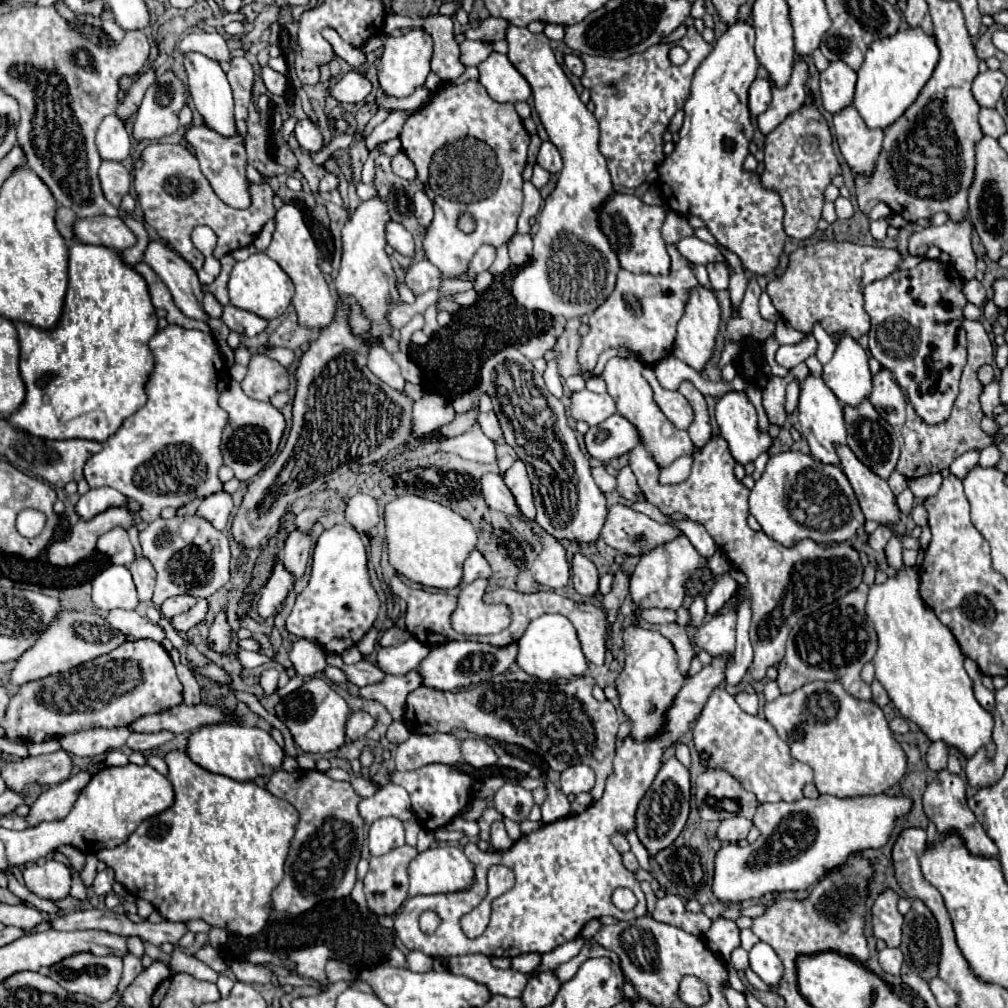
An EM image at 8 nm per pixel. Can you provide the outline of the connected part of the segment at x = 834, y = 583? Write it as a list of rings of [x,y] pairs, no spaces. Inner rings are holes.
[[[723,438],[709,440],[709,444],[693,456],[689,478],[673,486],[663,486],[657,482],[659,466],[651,462],[651,454],[647,454],[647,450],[643,450],[641,444],[635,446],[635,450],[631,450],[629,460],[631,470],[637,476],[637,482],[651,504],[655,504],[665,516],[679,512],[687,520],[705,526],[705,530],[715,540],[717,548],[721,548],[727,554],[731,566],[735,566],[739,572],[747,576],[747,584],[737,586],[735,602],[723,604],[723,608],[717,614],[737,610],[743,598],[751,602],[753,616],[749,638],[755,656],[749,670],[753,680],[763,680],[767,668],[783,660],[789,630],[797,624],[797,620],[805,614],[819,610],[825,604],[835,602],[837,598],[859,586],[863,580],[863,568],[855,548],[845,544],[819,546],[817,542],[799,542],[799,546],[783,548],[777,542],[771,542],[771,538],[767,538],[761,530],[753,532],[747,524],[749,490],[735,478],[735,464],[737,462],[733,460],[729,446]]]

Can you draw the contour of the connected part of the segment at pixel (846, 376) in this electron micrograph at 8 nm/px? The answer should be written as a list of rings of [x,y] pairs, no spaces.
[[[843,336],[833,358],[823,366],[823,380],[843,404],[859,406],[871,394],[869,354],[859,342]]]

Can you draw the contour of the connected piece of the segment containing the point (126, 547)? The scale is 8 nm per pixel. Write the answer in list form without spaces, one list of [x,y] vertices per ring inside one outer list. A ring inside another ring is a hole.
[[[123,528],[109,530],[97,540],[97,550],[105,556],[109,556],[111,564],[119,566],[129,566],[133,562],[133,546],[129,542],[129,536]]]

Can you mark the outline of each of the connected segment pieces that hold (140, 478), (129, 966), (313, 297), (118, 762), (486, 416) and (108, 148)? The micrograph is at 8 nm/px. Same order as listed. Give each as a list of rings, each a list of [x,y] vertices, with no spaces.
[[[167,326],[149,340],[149,350],[153,352],[155,366],[145,384],[147,404],[123,422],[117,434],[103,444],[103,450],[85,462],[83,470],[89,488],[111,486],[121,494],[135,498],[143,506],[141,518],[145,524],[159,518],[159,512],[167,506],[179,508],[195,498],[205,498],[223,488],[217,478],[217,470],[223,464],[219,444],[223,426],[227,424],[227,412],[217,404],[221,394],[219,384],[227,384],[227,366],[219,356],[217,342],[211,334],[185,330],[181,326]]]
[[[127,954],[125,958],[123,958],[123,978],[121,978],[121,982],[119,982],[119,992],[123,992],[137,976],[139,976],[139,972],[143,970],[143,966],[141,966],[141,960],[137,958],[137,956],[133,956],[133,954]]]
[[[293,204],[281,206],[275,214],[275,220],[277,220],[277,228],[275,228],[273,240],[271,240],[271,244],[265,252],[267,252],[267,256],[271,256],[283,268],[283,272],[295,284],[295,296],[293,296],[291,302],[295,306],[299,326],[303,326],[307,330],[323,330],[335,320],[337,300],[331,298],[331,290],[329,290],[325,278],[323,278],[323,274],[317,266],[315,240],[313,240],[309,228],[305,226],[303,214],[297,206],[293,206]]]
[[[111,750],[107,756],[105,756],[105,764],[107,766],[125,766],[129,760],[127,756],[121,752],[121,750]]]
[[[491,410],[491,412],[481,412],[481,414],[479,414],[479,426],[481,426],[483,434],[485,434],[487,438],[491,438],[491,440],[497,440],[497,438],[503,436],[501,426],[499,426],[497,416],[495,416],[493,410]]]
[[[111,114],[101,122],[95,136],[95,144],[97,144],[101,160],[123,162],[129,156],[131,136],[127,134],[123,122],[119,122],[115,114]]]

